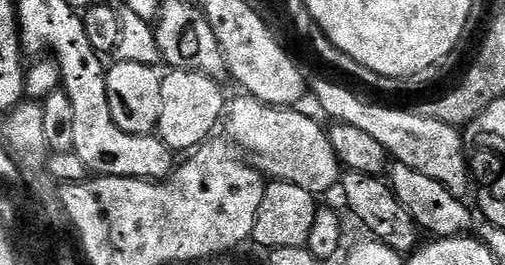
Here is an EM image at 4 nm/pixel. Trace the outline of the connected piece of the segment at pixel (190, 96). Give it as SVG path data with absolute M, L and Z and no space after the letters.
M170 69L161 79L163 104L159 108L159 124L155 134L168 150L192 152L202 142L210 141L213 129L220 127L227 110L227 97L221 91L222 83L198 70Z

